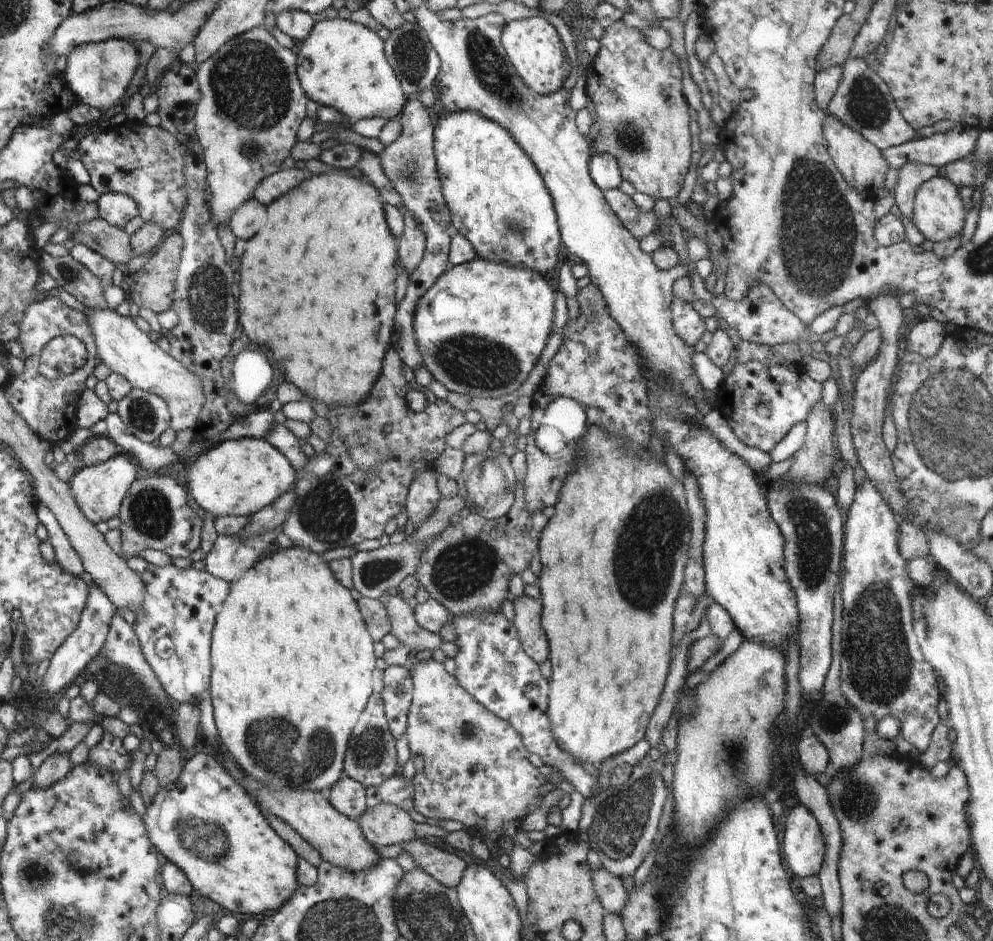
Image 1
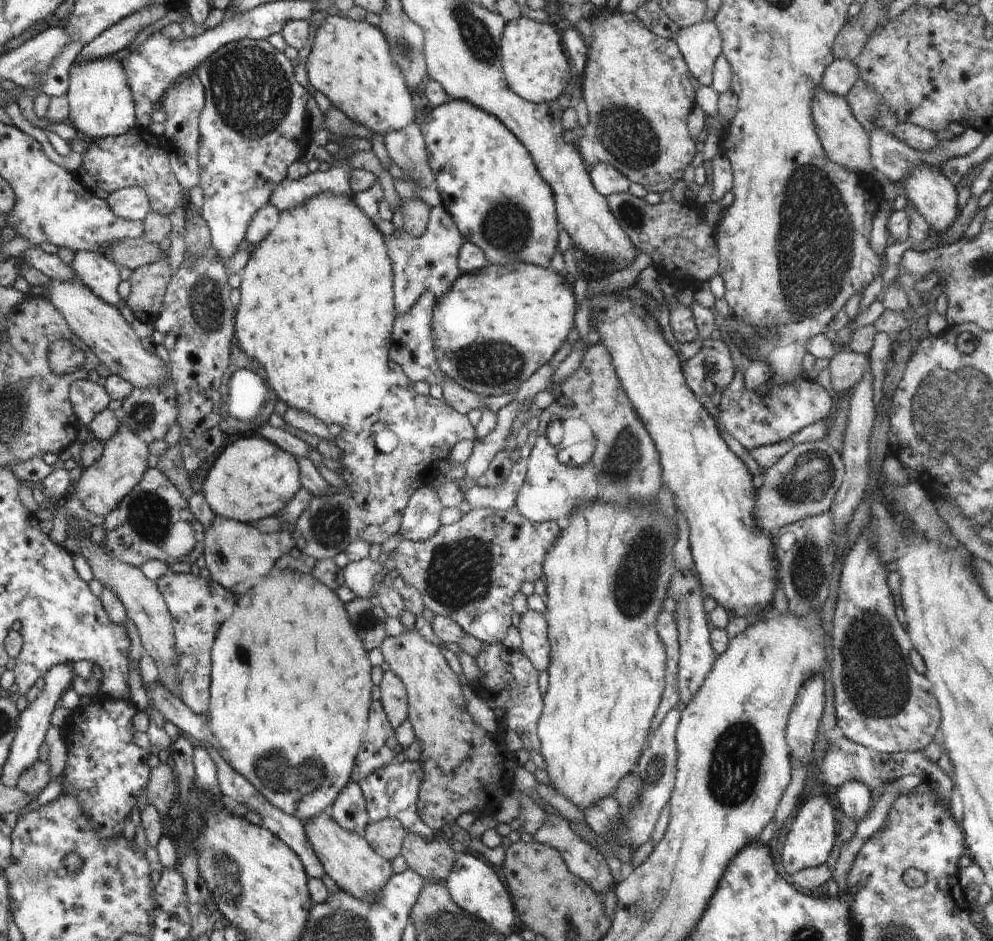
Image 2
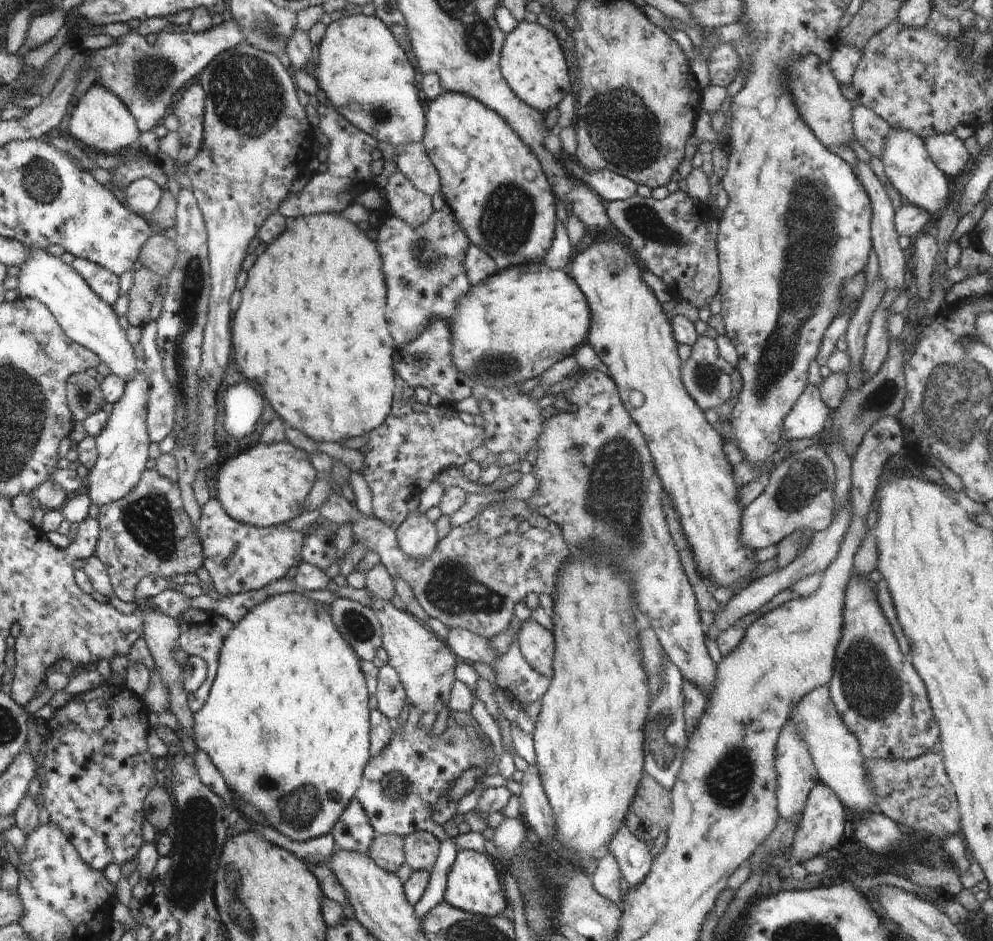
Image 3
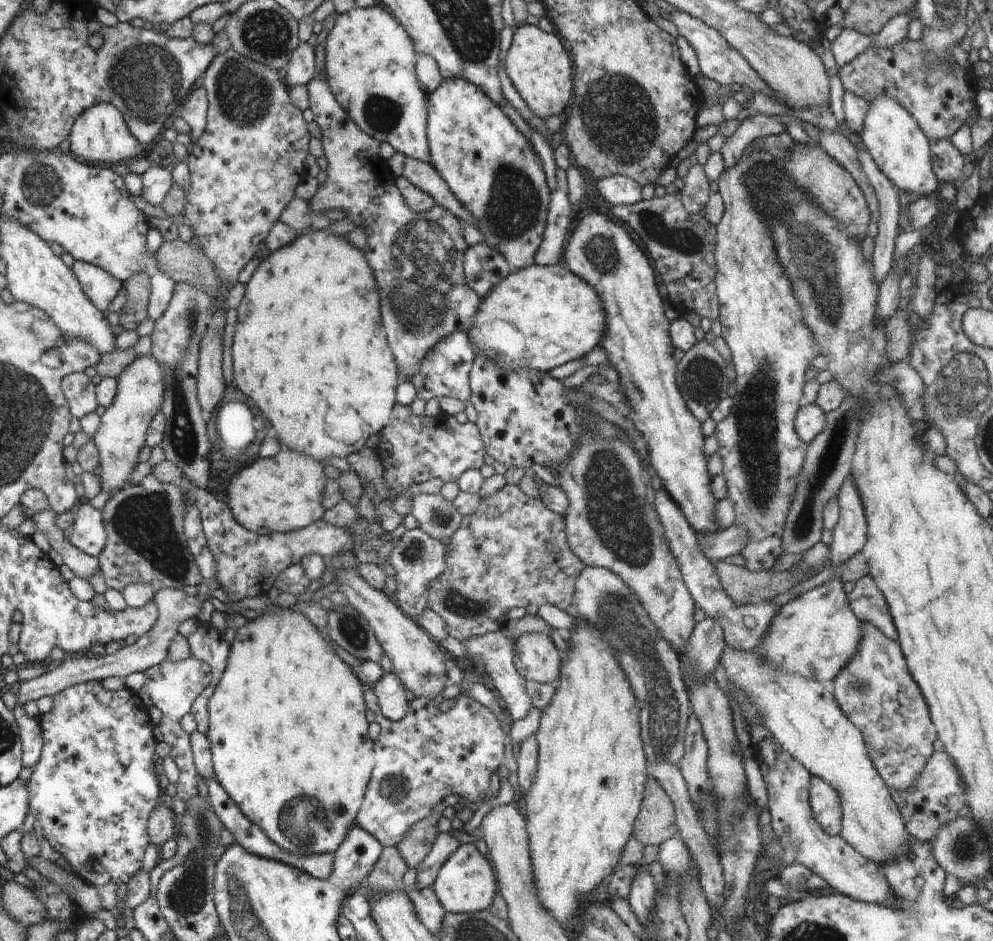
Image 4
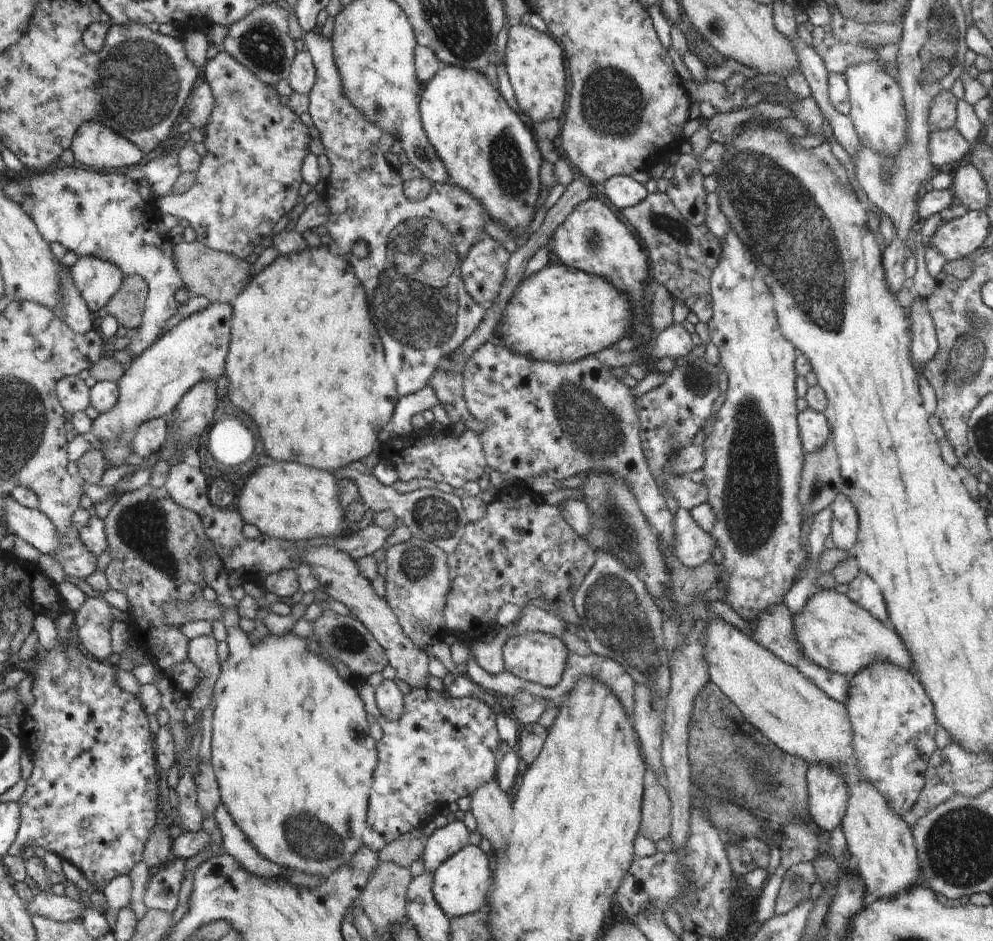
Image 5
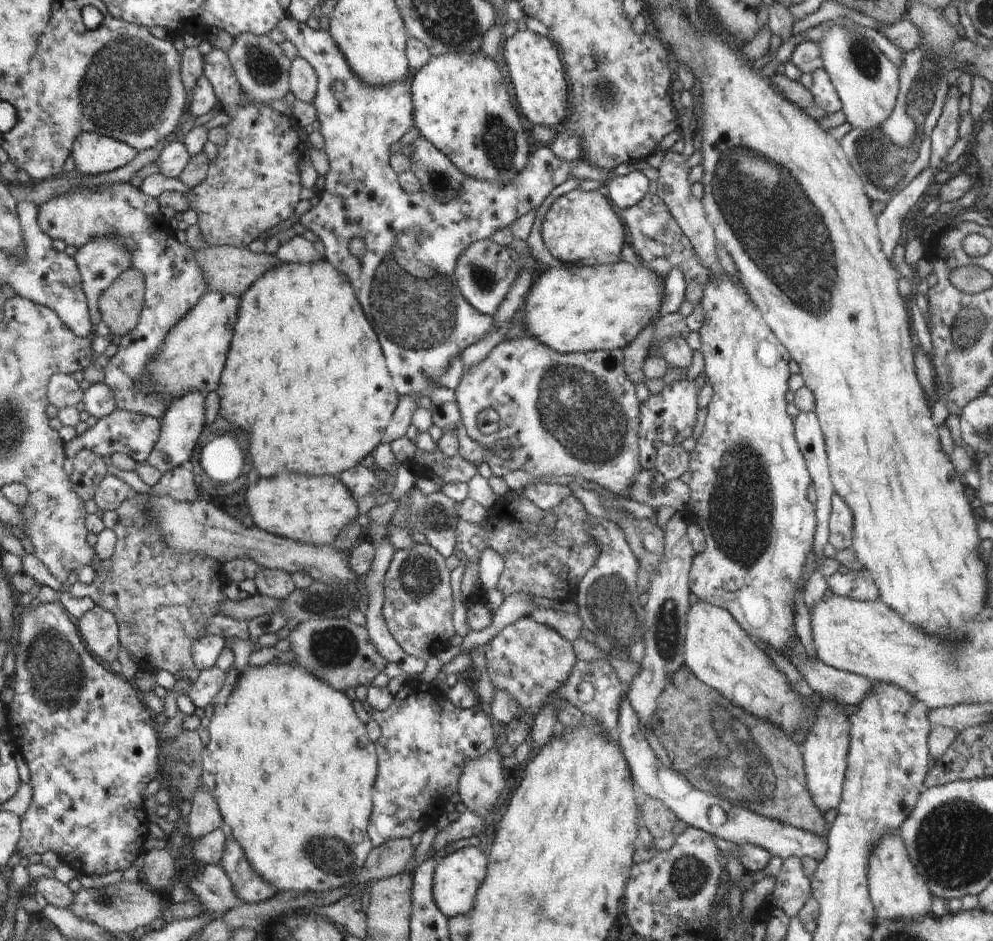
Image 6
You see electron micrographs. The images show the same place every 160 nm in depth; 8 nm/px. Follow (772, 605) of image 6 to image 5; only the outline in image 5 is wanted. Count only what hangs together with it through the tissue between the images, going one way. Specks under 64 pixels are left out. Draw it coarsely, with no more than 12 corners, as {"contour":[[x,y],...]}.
{"contour":[[732,228],[710,276],[728,390],[702,445],[724,602],[807,560],[796,348]]}

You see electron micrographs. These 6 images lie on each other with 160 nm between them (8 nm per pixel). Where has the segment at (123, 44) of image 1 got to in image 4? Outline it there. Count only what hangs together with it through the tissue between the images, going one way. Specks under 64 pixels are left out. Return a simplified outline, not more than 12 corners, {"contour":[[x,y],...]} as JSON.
{"contour":[[112,103],[72,125],[70,152],[96,166],[150,153]]}

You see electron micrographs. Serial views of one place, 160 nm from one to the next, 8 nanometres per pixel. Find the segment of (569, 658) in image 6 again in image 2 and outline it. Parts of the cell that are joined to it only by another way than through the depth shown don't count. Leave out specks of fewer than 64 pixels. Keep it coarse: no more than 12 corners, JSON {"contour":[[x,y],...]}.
{"contour":[[521,614],[521,651],[542,672],[550,664],[546,619]]}

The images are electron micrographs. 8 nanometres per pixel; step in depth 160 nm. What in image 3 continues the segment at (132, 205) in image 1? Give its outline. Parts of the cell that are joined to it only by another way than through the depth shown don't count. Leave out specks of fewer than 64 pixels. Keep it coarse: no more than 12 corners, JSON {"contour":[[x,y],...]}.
{"contour":[[138,179],[123,192],[125,207],[151,214],[163,190],[153,180]]}

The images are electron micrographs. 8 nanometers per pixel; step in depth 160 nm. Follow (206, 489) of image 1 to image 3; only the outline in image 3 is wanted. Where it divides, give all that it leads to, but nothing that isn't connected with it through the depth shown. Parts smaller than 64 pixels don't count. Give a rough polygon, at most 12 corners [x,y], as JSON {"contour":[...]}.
{"contour":[[289,442],[228,458],[216,496],[230,518],[273,527],[303,513],[319,478]]}

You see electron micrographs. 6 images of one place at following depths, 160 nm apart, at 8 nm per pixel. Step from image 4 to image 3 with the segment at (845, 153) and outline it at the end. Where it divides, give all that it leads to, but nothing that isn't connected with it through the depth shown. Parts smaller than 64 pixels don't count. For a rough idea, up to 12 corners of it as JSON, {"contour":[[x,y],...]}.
{"contour":[[854,169],[871,200],[871,237],[886,291],[904,291],[905,257],[885,186]]}

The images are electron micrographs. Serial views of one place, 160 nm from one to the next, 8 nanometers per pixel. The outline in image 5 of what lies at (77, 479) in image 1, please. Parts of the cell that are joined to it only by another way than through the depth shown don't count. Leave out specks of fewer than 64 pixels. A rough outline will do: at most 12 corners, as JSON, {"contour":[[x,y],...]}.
{"contour":[[231,304],[190,314],[121,366],[91,433],[118,467],[146,420],[225,375]]}

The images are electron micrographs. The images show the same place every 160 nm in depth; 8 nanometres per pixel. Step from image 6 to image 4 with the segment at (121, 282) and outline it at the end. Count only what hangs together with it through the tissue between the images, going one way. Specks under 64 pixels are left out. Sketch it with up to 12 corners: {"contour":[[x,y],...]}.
{"contour":[[139,272],[123,281],[127,299],[119,312],[124,330],[149,316],[151,280]]}

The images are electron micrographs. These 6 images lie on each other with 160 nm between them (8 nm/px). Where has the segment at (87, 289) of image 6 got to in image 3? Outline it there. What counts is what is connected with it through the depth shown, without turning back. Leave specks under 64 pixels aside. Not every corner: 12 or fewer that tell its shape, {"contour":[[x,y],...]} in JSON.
{"contour":[[91,260],[71,265],[95,294],[112,307],[119,276]]}

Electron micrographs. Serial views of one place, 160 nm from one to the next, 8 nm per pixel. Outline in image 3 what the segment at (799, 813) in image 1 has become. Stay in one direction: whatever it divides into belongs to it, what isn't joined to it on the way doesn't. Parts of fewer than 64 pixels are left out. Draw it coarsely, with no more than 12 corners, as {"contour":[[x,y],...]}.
{"contour":[[818,782],[791,844],[799,863],[830,852],[845,834],[846,812]]}

